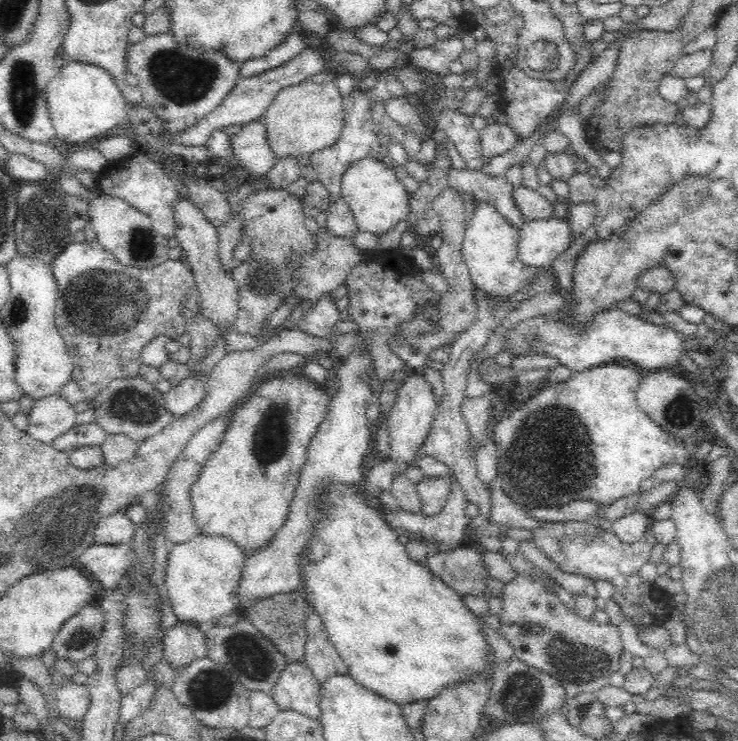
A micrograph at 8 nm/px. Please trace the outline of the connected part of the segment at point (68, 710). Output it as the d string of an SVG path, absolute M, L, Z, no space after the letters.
M72 682L55 689L57 712L73 721L82 721L90 706L87 685L76 685Z

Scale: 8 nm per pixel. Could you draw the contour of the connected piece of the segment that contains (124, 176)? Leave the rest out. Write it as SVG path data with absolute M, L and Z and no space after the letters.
M141 149L130 157L110 162L98 174L94 189L100 189L108 196L114 196L126 202L138 212L150 217L156 234L165 239L174 237L172 204L179 196L178 189L176 189L176 181L174 181L172 176L168 175L168 172L162 168L160 163L156 163L154 158L151 158Z

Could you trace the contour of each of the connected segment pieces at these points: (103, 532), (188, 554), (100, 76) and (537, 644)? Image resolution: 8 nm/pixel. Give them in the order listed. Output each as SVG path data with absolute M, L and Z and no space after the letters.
M117 512L100 519L96 528L96 545L132 546L139 526L130 521L124 512Z
M198 534L190 542L176 544L166 567L166 590L174 616L182 623L208 628L219 619L239 611L238 589L248 556L228 538L207 538Z
M69 60L48 83L46 89L49 117L54 127L55 138L72 148L104 138L112 128L128 121L128 99L123 96L112 76L98 65L82 64Z
M523 574L505 584L501 597L504 600L502 614L499 617L502 624L501 635L512 645L516 657L528 666L556 677L564 687L567 699L583 692L594 695L610 685L611 674L619 669L618 660L624 650L621 634L616 625L610 622L600 624L592 618L580 616L574 608L566 607L545 585Z

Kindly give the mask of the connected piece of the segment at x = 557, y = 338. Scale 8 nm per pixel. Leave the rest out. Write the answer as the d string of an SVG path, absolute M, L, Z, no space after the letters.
M622 310L606 312L594 316L588 334L575 334L559 314L550 316L536 316L518 324L506 336L505 350L512 354L522 354L526 346L543 352L546 356L558 358L560 364L574 373L587 371L604 365L628 365L638 370L641 374L648 374L660 369L672 369L674 372L687 375L685 368L680 365L684 356L689 356L694 351L701 352L699 342L689 338L672 328L654 326L644 319L629 316Z

